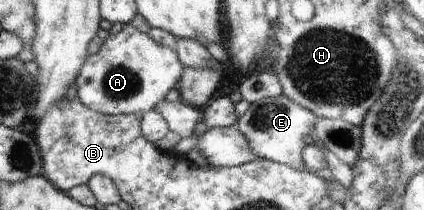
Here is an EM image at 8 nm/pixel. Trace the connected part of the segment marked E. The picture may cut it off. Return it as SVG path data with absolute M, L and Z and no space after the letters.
M287 96L268 97L251 103L245 114L239 118L235 127L249 138L251 150L257 152L260 159L289 166L293 170L303 171L304 137L311 133L316 117L299 104L295 104Z

